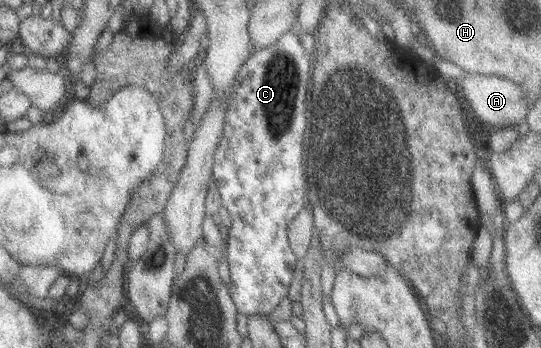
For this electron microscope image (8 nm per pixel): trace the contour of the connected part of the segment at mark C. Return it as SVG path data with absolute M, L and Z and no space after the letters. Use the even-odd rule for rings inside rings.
M295 30L285 31L274 43L270 44L264 49L253 50L250 57L240 66L234 78L231 91L227 97L224 112L224 127L222 127L222 137L218 141L216 151L214 151L213 165L211 167L211 182L216 184L216 191L218 199L220 199L220 206L226 209L229 215L229 224L226 226L228 231L224 232L225 257L228 261L228 277L230 285L227 287L229 296L233 301L235 310L240 315L251 316L261 315L265 316L271 313L278 305L278 302L287 294L287 289L293 278L293 269L297 264L297 259L293 251L289 248L287 242L287 225L288 222L307 207L307 185L304 181L304 171L302 171L302 141L304 141L304 131L306 131L306 89L309 86L309 79L311 76L311 66L313 65L311 53L306 51L298 40L298 35Z

